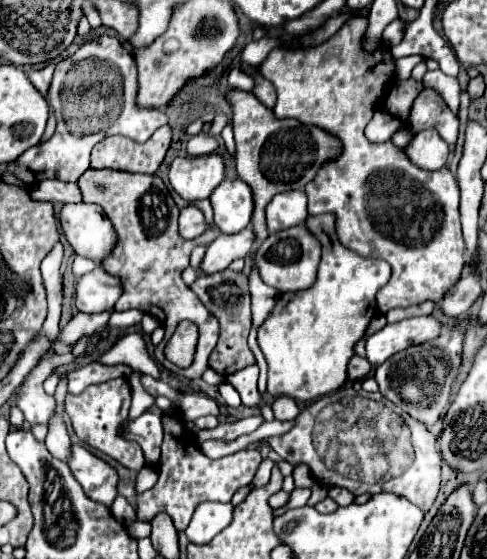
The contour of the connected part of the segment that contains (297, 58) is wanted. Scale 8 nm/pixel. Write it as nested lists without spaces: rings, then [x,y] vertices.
[[[356,16],[346,22],[334,36],[314,48],[272,50],[262,62],[260,74],[268,78],[278,92],[278,102],[274,106],[274,114],[278,118],[296,118],[304,124],[320,126],[342,140],[342,156],[324,164],[316,174],[314,182],[304,188],[308,196],[308,214],[334,214],[336,234],[342,246],[364,258],[382,258],[392,266],[390,282],[376,294],[376,304],[380,312],[386,314],[392,308],[406,308],[426,300],[440,302],[444,292],[454,286],[462,276],[464,240],[458,212],[460,192],[454,174],[448,168],[436,172],[420,170],[392,142],[372,144],[364,136],[364,126],[370,122],[376,110],[376,102],[382,98],[386,84],[394,76],[394,60],[390,58],[386,48],[380,48],[376,54],[366,54],[362,50],[364,30],[366,18]]]

